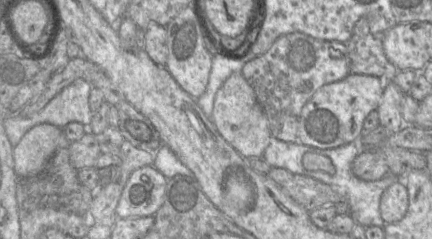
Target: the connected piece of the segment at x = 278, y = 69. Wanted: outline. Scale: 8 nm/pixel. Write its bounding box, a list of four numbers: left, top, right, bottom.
[241,32,351,142]

